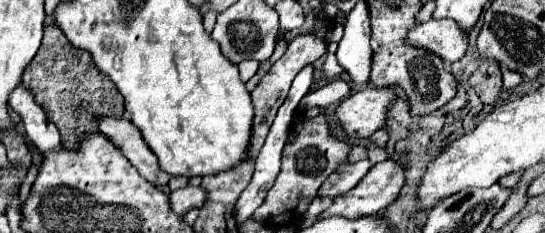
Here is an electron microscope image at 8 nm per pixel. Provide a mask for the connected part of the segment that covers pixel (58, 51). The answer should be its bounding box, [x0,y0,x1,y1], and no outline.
[23,24,123,148]

